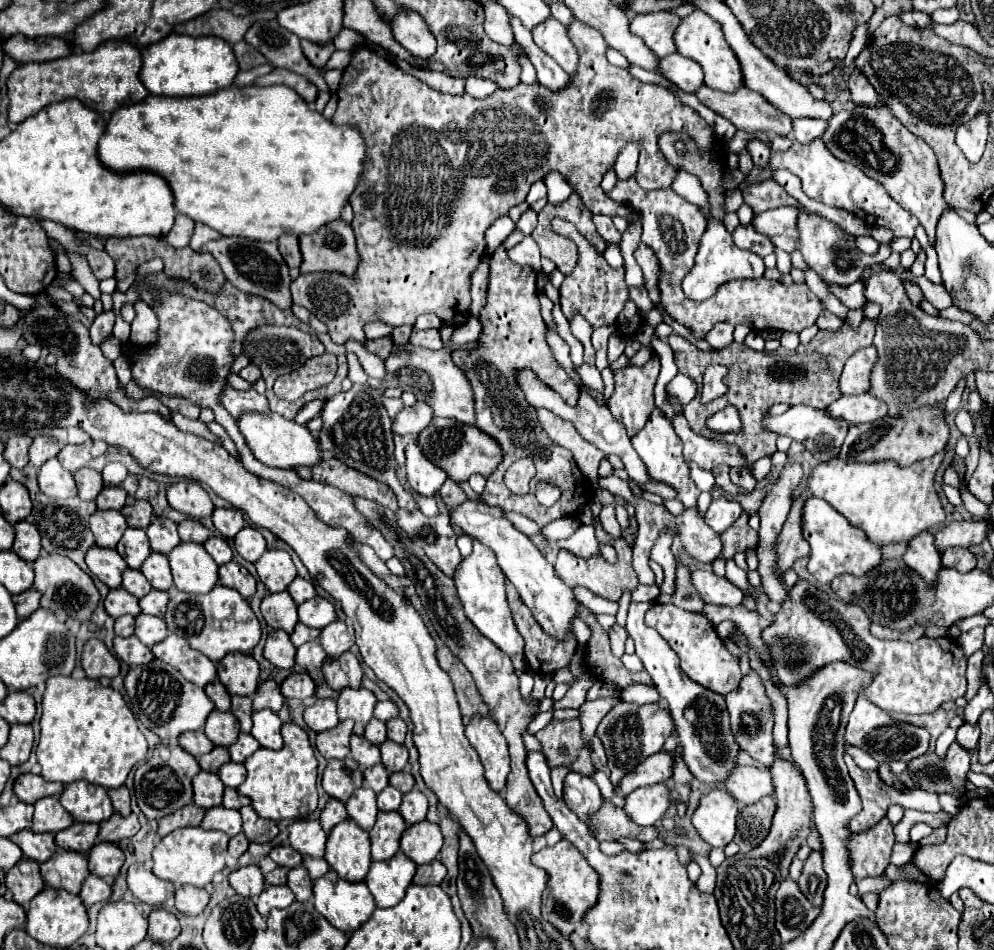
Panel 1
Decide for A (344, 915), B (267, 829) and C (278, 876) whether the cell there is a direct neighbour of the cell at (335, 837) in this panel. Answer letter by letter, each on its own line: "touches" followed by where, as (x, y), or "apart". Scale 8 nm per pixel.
A: touches (345, 879)
B: apart
C: apart

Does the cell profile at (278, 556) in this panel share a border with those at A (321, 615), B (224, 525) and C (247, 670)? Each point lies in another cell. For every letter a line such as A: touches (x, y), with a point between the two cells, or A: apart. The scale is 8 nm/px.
A: apart
B: apart
C: apart

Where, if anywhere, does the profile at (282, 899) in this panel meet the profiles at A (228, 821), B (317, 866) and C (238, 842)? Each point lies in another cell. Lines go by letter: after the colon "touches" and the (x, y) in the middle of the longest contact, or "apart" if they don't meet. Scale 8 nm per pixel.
A: apart
B: apart
C: apart

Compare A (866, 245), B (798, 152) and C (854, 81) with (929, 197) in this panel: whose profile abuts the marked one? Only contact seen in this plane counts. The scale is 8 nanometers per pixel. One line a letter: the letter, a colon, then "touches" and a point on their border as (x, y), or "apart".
A: apart
B: touches (872, 178)
C: touches (868, 106)

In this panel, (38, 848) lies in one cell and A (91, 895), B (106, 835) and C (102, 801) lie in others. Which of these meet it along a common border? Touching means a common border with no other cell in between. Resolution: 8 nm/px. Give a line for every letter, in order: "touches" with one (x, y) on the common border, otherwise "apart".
A: apart
B: apart
C: apart

